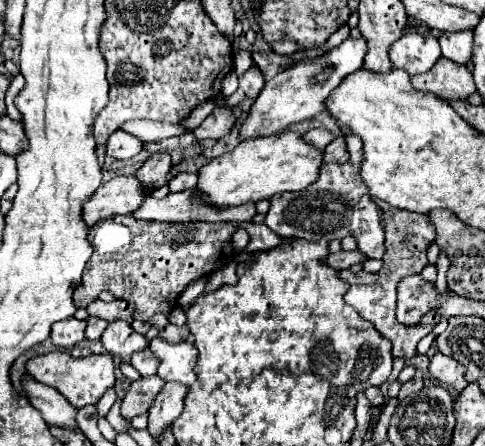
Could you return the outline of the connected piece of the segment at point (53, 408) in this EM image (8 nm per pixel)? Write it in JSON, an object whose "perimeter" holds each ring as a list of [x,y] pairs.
{"perimeter":[[[24,376],[24,390],[28,394],[30,404],[42,412],[48,426],[78,430],[76,428],[78,410],[72,408],[72,404],[68,404],[68,400],[60,396],[60,392],[56,392],[46,384],[38,384],[32,376]]]}

